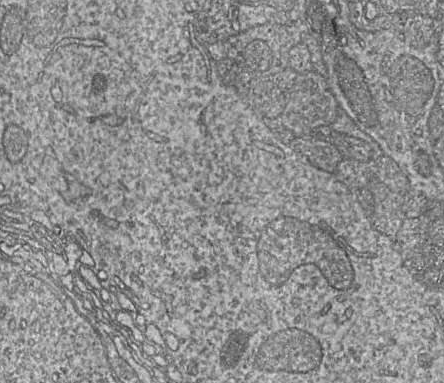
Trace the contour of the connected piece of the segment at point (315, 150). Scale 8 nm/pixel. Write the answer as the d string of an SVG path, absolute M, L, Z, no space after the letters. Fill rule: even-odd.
M312 135L295 137L291 147L307 157L312 165L330 173L344 159L334 144L318 140Z

